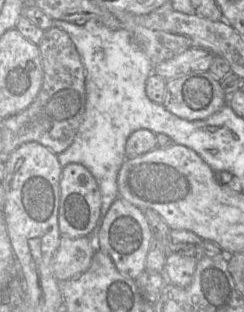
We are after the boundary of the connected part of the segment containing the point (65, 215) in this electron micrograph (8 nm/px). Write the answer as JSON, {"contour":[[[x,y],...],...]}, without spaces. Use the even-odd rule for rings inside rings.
{"contour":[[[69,163],[62,169],[58,226],[62,236],[87,237],[96,229],[101,214],[102,199],[95,178],[81,164]]]}

